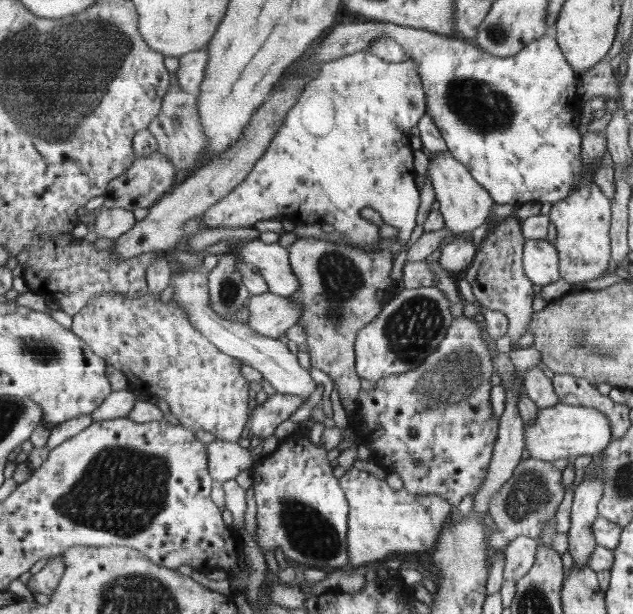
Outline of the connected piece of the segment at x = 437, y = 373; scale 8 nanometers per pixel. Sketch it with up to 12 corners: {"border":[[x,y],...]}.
{"border":[[457,317],[347,415],[375,467],[452,506],[500,429],[492,348]]}

